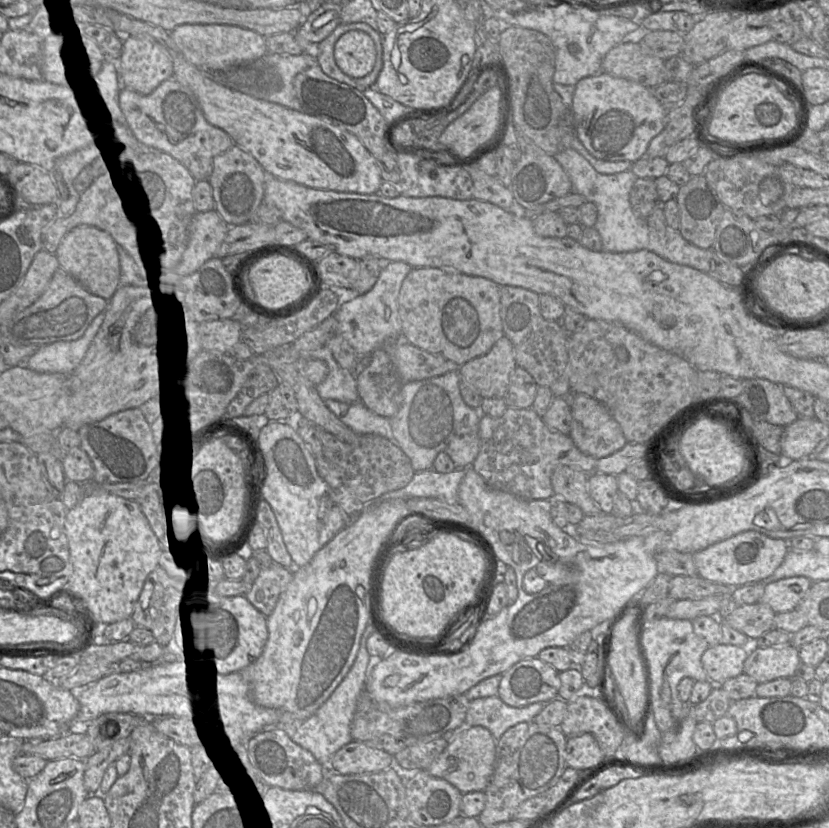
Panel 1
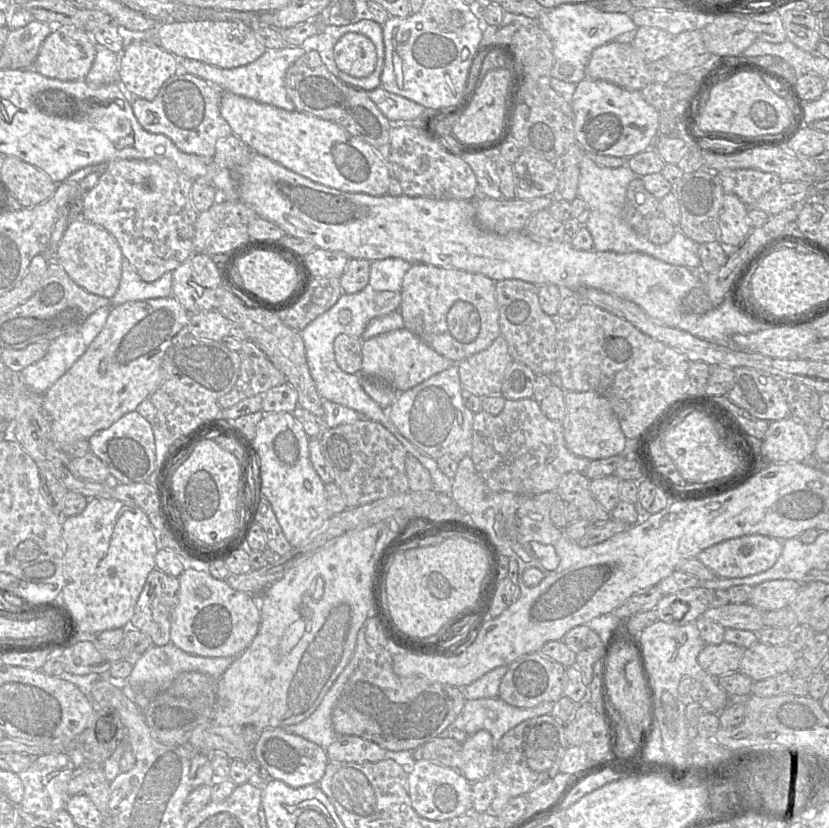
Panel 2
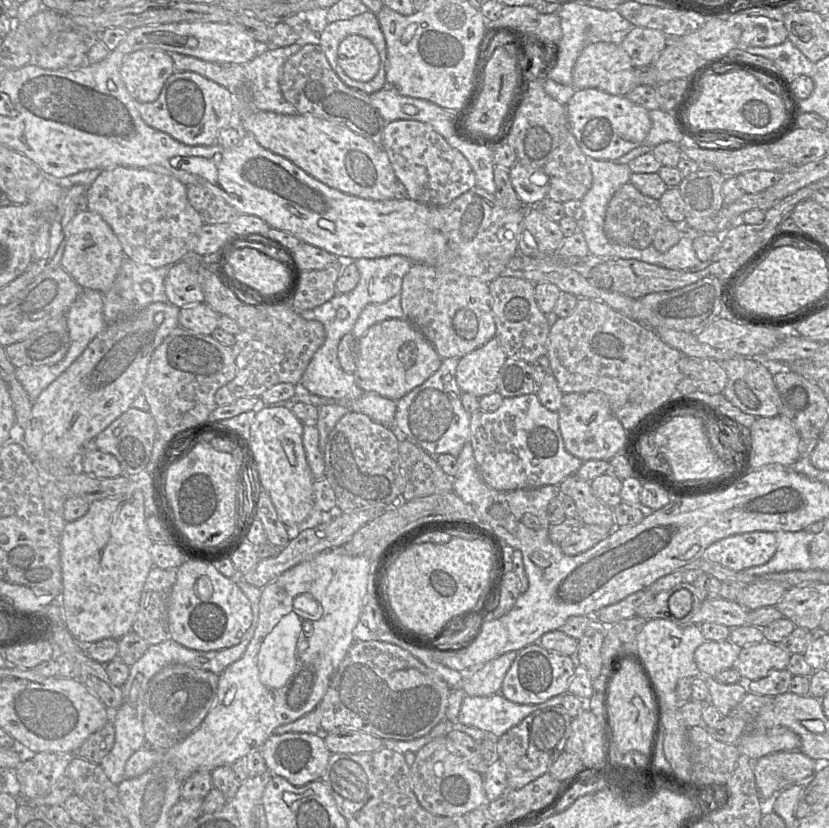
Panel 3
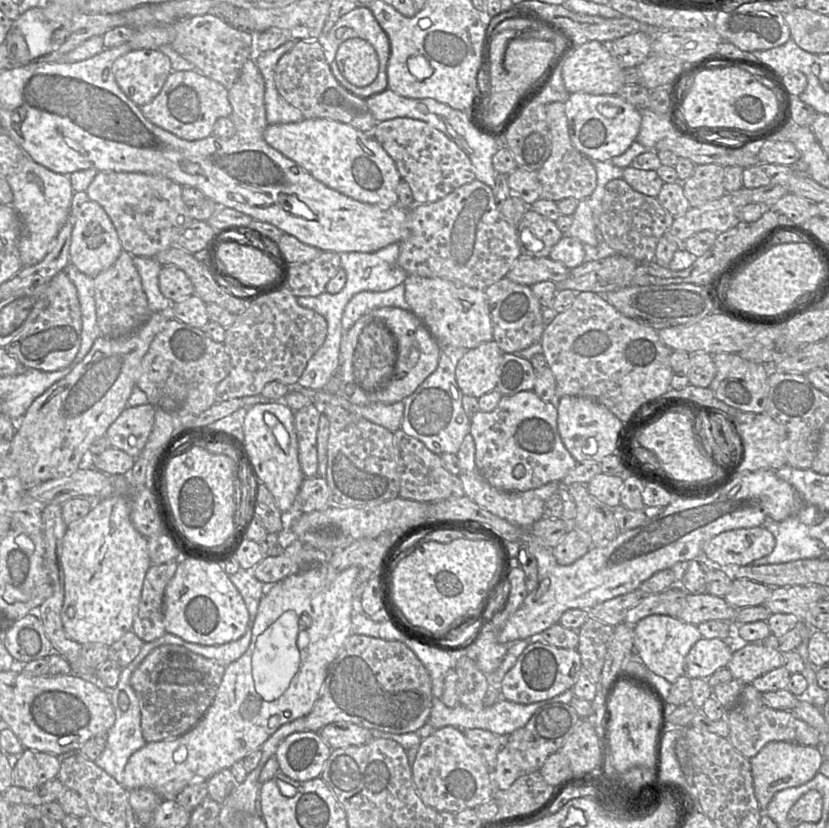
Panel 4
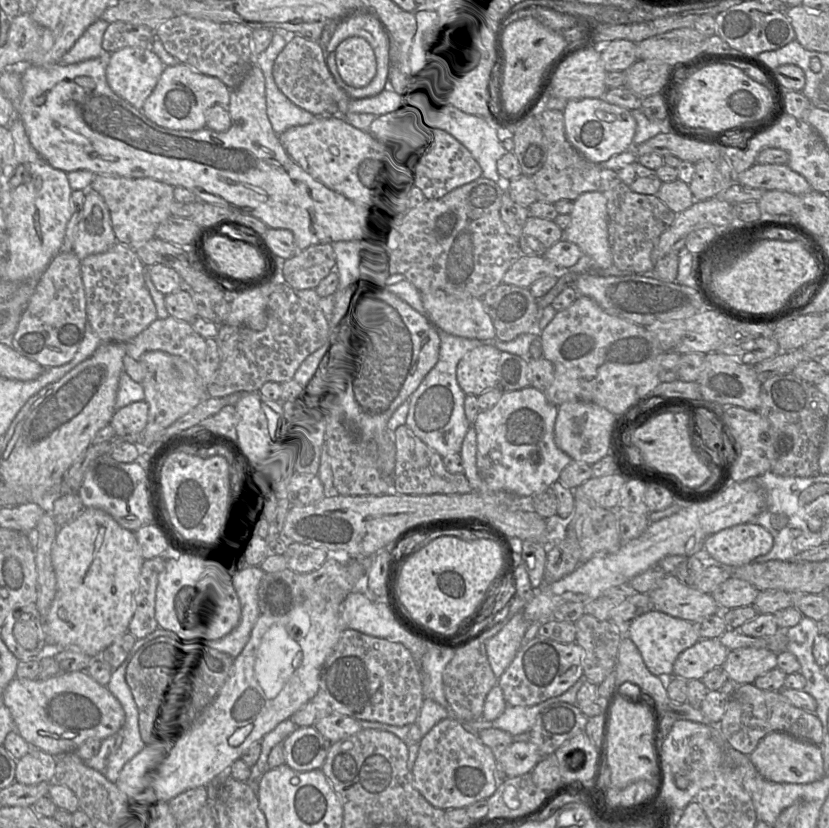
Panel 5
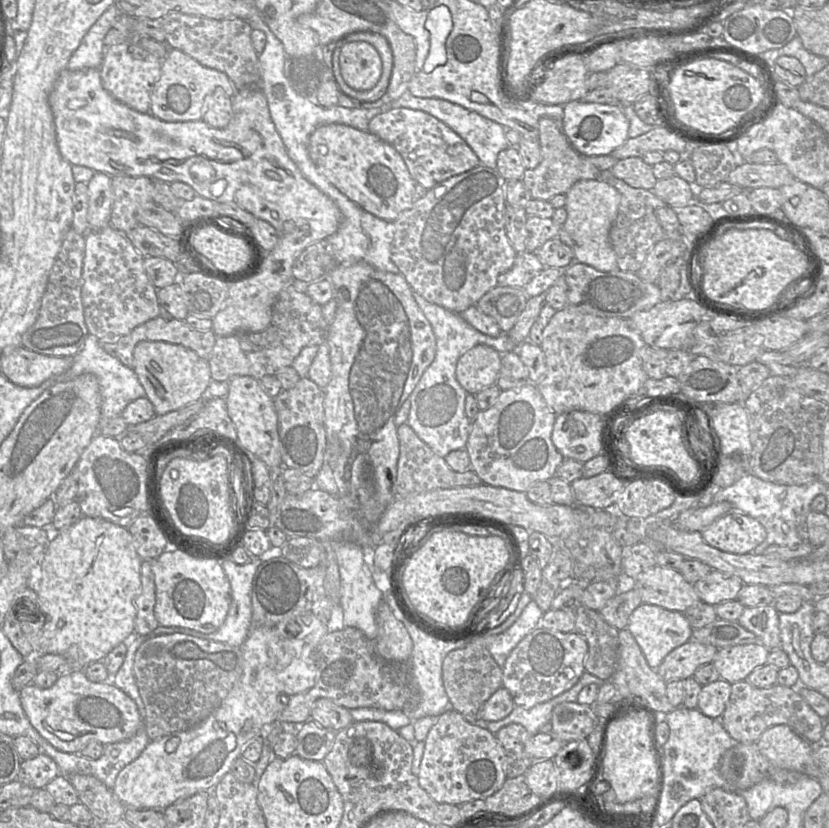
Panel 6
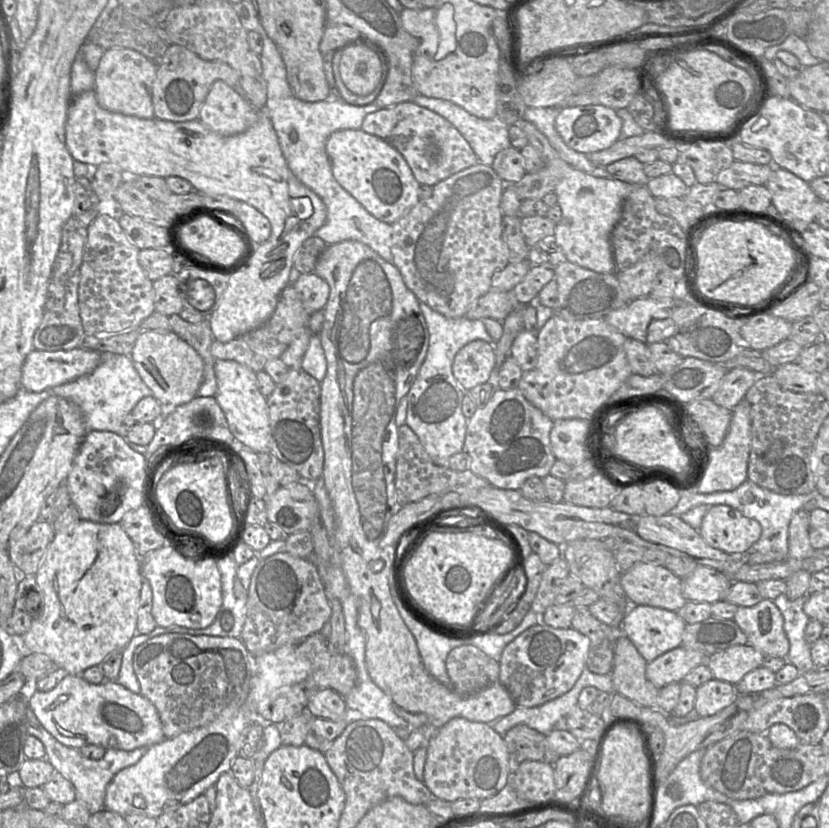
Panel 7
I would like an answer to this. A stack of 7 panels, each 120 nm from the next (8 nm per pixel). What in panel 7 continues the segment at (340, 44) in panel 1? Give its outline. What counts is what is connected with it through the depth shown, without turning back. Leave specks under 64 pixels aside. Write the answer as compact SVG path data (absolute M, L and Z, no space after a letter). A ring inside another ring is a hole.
M363 45L348 46L341 51L339 72L345 87L359 96L371 94L382 77L379 54Z

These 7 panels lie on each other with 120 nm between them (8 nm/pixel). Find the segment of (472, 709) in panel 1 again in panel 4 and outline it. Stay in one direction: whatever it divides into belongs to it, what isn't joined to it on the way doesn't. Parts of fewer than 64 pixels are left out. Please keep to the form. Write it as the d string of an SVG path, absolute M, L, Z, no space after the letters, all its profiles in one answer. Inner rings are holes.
M450 669L445 677L444 691L441 699L433 697L428 723L431 724L434 729L452 726L461 730L484 729L494 733L495 735L510 735L517 729L524 727L533 714L542 706L555 702L570 705L571 700L574 698L573 690L569 689L549 700L543 700L530 704L520 704L506 699L499 699L491 706L485 706L480 710L471 710L458 704L456 687L457 680L458 676L455 669Z

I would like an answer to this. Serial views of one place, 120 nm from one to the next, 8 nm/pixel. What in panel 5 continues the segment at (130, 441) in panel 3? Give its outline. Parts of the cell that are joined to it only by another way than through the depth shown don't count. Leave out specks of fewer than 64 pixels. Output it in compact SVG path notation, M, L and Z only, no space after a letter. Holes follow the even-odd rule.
M145 400L133 402L117 409L110 425L116 435L140 435L148 423L149 405Z

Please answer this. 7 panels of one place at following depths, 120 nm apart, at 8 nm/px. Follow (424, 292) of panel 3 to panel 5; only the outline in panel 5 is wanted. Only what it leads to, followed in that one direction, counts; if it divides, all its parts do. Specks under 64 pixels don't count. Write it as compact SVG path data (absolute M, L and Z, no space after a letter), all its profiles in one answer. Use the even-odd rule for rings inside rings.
M443 291L421 293L426 316L437 330L477 340L496 337L491 318L485 311L482 299L459 299Z

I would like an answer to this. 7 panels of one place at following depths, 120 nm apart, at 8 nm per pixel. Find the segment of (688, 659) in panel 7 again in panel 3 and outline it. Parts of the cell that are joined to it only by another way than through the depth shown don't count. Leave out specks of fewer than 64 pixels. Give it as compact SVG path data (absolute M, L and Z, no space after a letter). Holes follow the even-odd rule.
M705 640L695 651L694 660L699 670L715 677L721 671L734 666L741 647L730 640Z

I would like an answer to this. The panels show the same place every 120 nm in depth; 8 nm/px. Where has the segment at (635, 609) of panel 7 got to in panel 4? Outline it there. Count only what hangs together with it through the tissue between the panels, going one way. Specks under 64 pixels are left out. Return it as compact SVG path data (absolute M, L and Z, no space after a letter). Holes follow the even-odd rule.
M653 614L640 620L634 627L634 652L658 676L673 684L685 675L685 660L693 645L702 638L696 625L669 615Z

